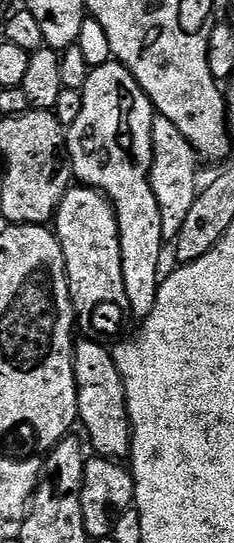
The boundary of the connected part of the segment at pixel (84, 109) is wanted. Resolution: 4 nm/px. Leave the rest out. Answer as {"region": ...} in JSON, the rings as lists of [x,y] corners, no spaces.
{"region":[[[114,59],[106,61],[104,65],[94,66],[81,92],[81,115],[77,115],[77,123],[73,123],[66,130],[65,152],[74,180],[86,188],[99,190],[115,209],[121,239],[127,309],[136,319],[142,319],[151,314],[153,303],[157,303],[161,284],[159,260],[162,259],[165,248],[161,231],[161,207],[157,207],[157,195],[153,195],[150,183],[153,163],[153,119],[157,114],[143,88],[135,82],[135,76]]]}

